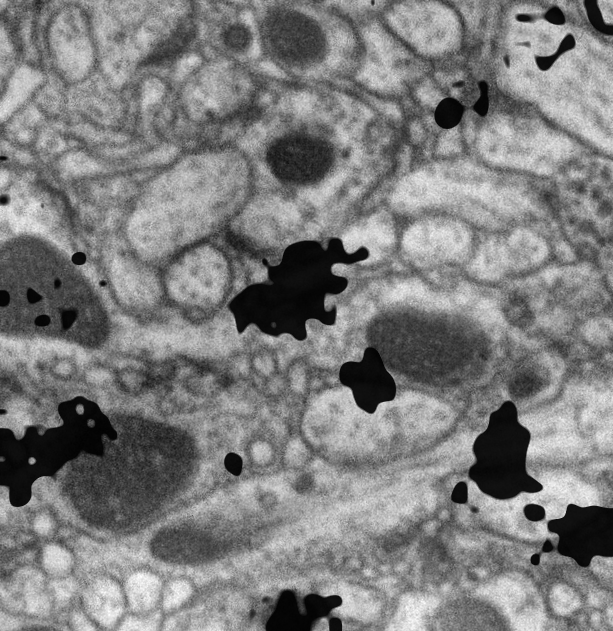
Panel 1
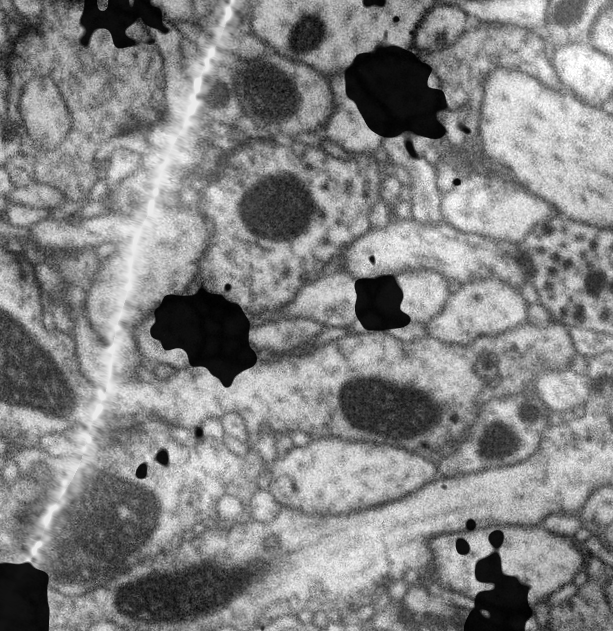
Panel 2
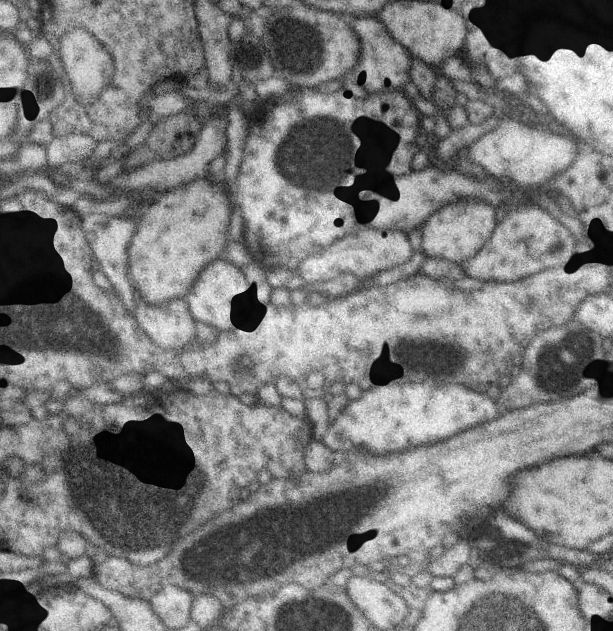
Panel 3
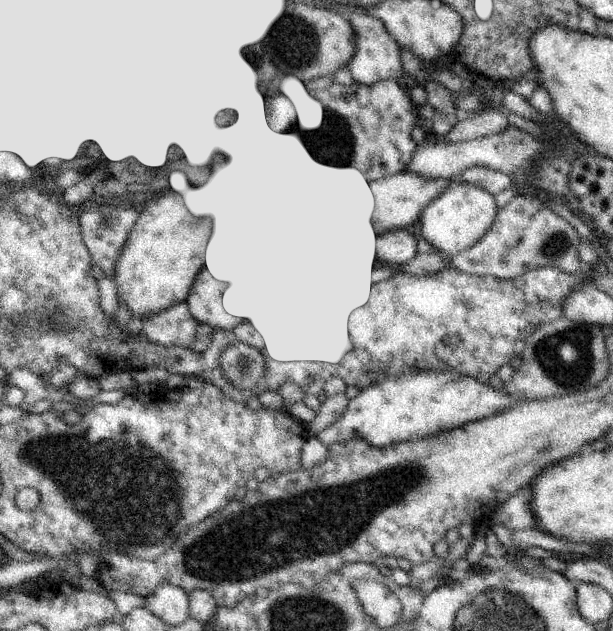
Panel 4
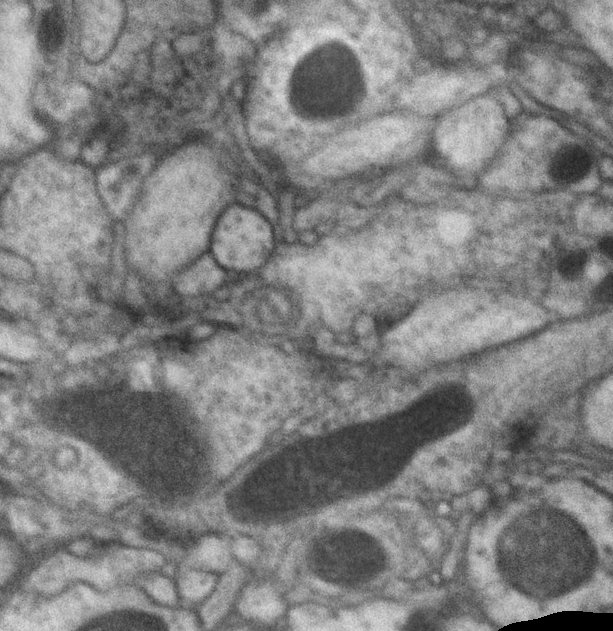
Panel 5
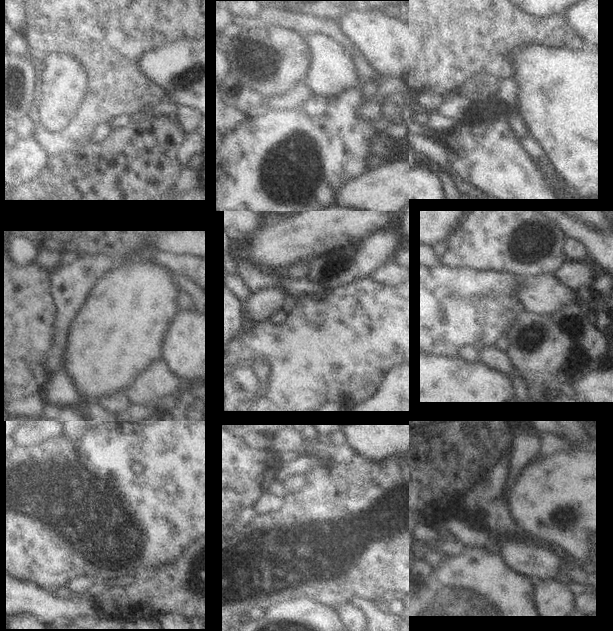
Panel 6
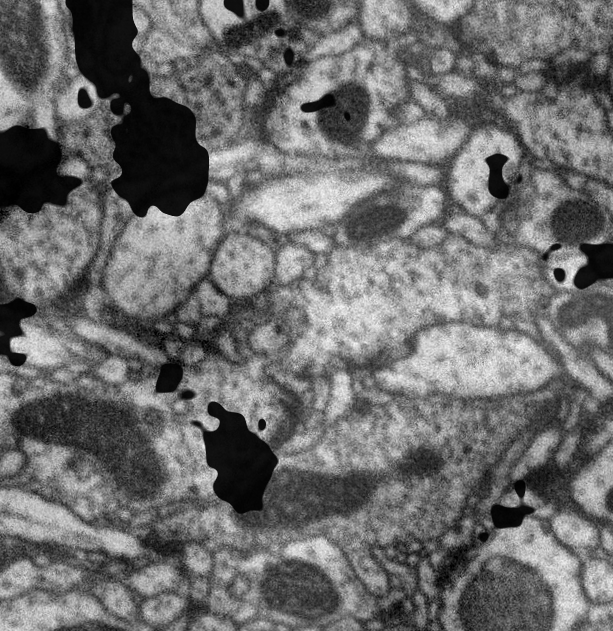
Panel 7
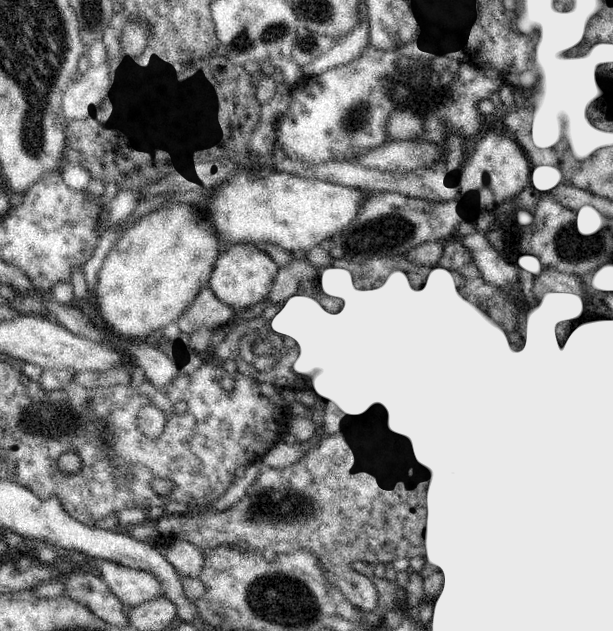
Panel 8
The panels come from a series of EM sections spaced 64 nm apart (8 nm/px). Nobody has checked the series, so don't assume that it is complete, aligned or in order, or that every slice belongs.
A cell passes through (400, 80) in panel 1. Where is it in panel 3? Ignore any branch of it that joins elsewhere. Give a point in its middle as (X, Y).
(385, 65)

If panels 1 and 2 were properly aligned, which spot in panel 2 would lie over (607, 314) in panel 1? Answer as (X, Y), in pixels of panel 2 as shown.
(578, 380)

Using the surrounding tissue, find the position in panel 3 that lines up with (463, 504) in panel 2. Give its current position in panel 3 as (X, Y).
(521, 446)

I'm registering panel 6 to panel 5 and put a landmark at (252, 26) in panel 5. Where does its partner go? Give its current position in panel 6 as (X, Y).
(220, 114)

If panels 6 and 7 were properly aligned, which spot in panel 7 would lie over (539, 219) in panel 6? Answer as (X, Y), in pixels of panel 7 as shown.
(587, 203)

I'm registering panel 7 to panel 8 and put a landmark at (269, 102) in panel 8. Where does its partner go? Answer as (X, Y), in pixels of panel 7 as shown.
(261, 91)

